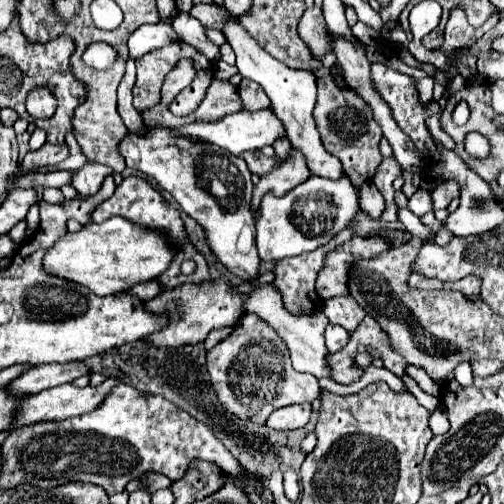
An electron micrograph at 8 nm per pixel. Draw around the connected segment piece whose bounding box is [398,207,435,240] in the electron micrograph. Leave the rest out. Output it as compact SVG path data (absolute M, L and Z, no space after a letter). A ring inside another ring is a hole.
M399 207L398 218L412 236L423 238L423 240L427 236L435 236L435 232L427 232L427 226L421 224L420 218L407 208Z

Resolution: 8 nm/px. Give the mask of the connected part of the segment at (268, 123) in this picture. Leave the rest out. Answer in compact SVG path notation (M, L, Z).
M263 108L257 112L235 112L229 114L213 124L189 124L183 128L175 128L175 134L181 136L191 136L193 140L207 140L219 148L225 148L227 152L239 156L245 150L255 150L255 148L263 148L263 146L273 146L279 138L287 138L285 130L281 126L281 120L277 120L275 112L271 108Z

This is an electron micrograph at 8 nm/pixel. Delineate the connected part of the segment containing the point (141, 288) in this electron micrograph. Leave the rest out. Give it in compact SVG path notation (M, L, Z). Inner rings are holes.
M151 280L151 282L145 282L145 284L137 284L137 286L133 286L129 292L131 294L135 294L137 298L141 298L141 300L151 300L151 298L155 298L159 292L163 292L165 290L165 286L161 284L161 282L157 282L157 280Z

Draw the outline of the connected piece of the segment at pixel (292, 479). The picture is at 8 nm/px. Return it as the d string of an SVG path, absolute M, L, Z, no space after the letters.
M290 468L283 473L283 487L285 496L292 502L299 499L301 488L298 475Z

